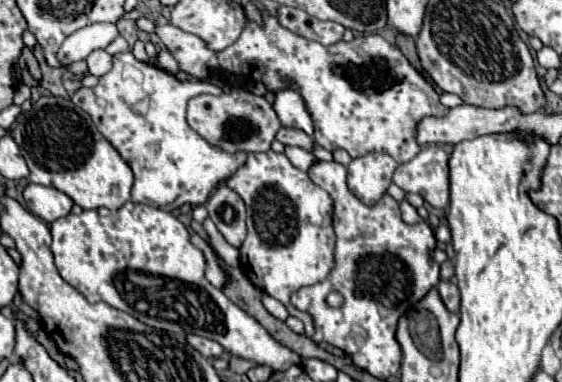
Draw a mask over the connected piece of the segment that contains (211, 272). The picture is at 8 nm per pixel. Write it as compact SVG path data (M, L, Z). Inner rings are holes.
M193 236L193 242L195 242L195 246L197 246L197 248L203 252L203 256L205 256L205 262L207 262L205 276L207 276L207 280L209 280L213 286L223 288L223 284L227 282L227 274L225 274L223 268L219 266L219 262L217 262L211 246L209 246L207 242L203 242L201 238L197 238L197 236Z

